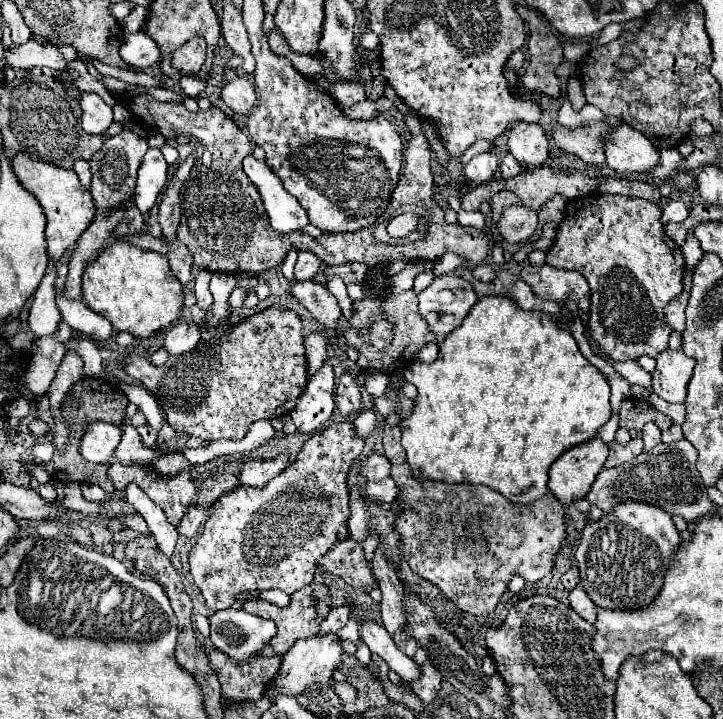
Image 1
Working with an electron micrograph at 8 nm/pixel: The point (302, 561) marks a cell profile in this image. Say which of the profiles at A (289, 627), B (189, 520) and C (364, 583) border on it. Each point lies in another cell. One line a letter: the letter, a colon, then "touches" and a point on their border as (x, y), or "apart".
A: touches (303, 586)
B: touches (203, 520)
C: touches (327, 551)

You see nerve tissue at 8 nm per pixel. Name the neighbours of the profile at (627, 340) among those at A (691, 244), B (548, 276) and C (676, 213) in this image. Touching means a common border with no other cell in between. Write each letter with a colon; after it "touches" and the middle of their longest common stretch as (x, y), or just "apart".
A: touches (683, 256)
B: touches (581, 275)
C: touches (659, 216)

